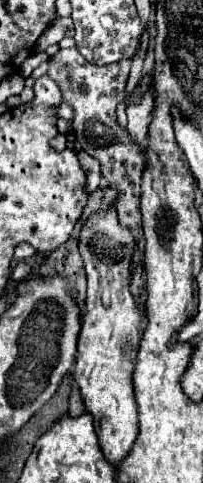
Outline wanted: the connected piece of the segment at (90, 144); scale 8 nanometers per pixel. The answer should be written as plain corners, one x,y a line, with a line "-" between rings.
60,49
56,55
48,59
48,77
58,83
62,89
62,99
72,105
74,119
72,131
86,153
102,165
102,175
110,185
120,189
116,199
116,209
122,225
130,227
136,243
140,243
140,177
144,169
144,149
132,143
132,139
118,127
116,123
116,107
126,99
126,83
130,73
128,61
118,61
114,65
96,67
90,65
76,49

